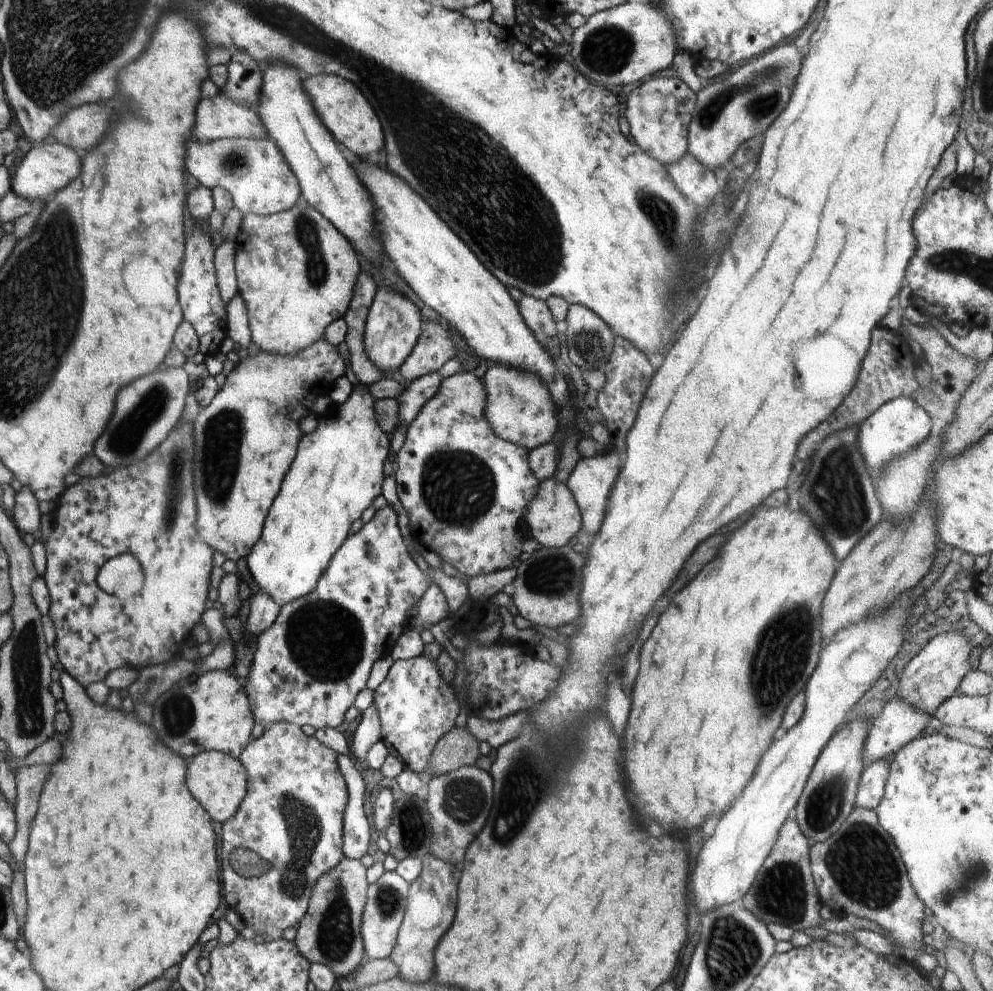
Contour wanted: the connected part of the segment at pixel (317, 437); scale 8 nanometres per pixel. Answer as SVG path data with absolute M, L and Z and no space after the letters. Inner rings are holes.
M357 384L347 401L339 405L334 418L320 418L316 430L302 435L298 443L296 458L281 482L280 494L270 506L261 537L246 556L248 568L260 591L268 593L280 606L309 595L315 589L330 559L351 535L352 523L381 494L384 462L390 454L391 438L378 426L373 409L375 400L366 385Z

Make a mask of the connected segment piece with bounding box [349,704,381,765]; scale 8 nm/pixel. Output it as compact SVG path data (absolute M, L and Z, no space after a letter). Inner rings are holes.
M372 704L363 713L360 723L350 740L350 750L355 760L361 765L366 762L366 754L371 746L374 746L381 737L381 726L379 723L376 707Z

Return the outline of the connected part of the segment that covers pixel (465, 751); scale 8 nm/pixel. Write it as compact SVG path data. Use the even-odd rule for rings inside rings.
M467 727L450 729L434 747L429 760L428 777L452 772L463 766L476 766L480 756L479 741Z

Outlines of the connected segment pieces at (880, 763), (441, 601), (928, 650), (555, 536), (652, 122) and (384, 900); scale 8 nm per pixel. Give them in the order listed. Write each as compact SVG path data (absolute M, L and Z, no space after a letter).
M879 758L865 765L855 796L856 805L865 809L875 809L879 805L889 775L889 764L885 758Z
M434 582L422 595L413 614L413 628L421 632L422 628L429 629L441 620L448 618L449 606L442 589Z
M959 632L937 634L930 642L903 668L899 678L896 696L922 709L930 716L948 697L958 692L961 680L970 670L970 653L976 642L973 638Z
M556 477L539 482L539 487L532 502L527 506L524 521L529 526L533 538L543 547L563 547L572 544L581 530L582 517L572 491L566 483Z
M651 77L634 88L626 100L626 116L630 124L630 139L662 164L676 162L688 152L687 134L697 96L678 77Z
M384 871L377 882L368 885L367 901L361 920L361 937L365 953L370 959L388 959L397 941L397 934L406 908L409 882L396 871Z

